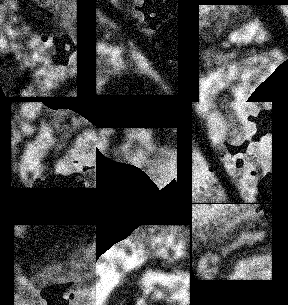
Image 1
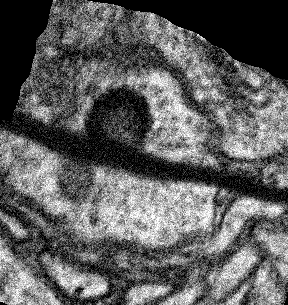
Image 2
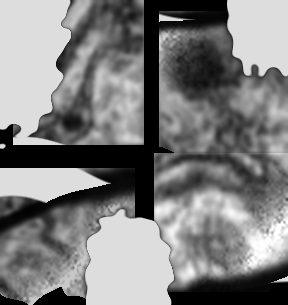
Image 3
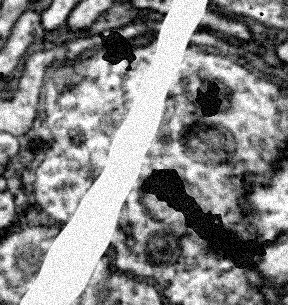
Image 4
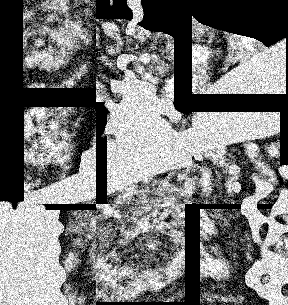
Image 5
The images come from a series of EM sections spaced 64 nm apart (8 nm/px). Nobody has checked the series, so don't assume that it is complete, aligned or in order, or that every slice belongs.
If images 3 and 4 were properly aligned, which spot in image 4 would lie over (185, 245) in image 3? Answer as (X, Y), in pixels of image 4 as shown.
(170, 103)

